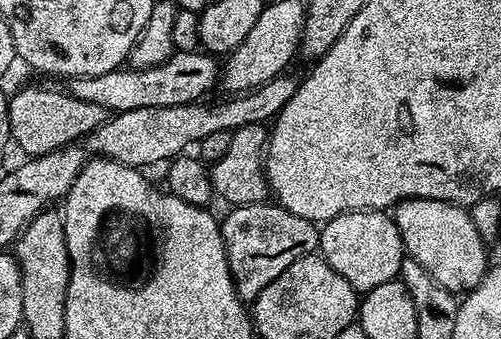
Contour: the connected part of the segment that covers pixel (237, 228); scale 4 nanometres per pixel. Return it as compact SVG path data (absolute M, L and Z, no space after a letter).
M276 202L239 204L228 211L221 220L221 233L237 295L246 302L252 302L263 286L275 282L275 278L279 278L279 274L283 274L291 262L318 251L321 243L318 225L307 218L299 218L299 214L291 214L291 210L282 208Z

